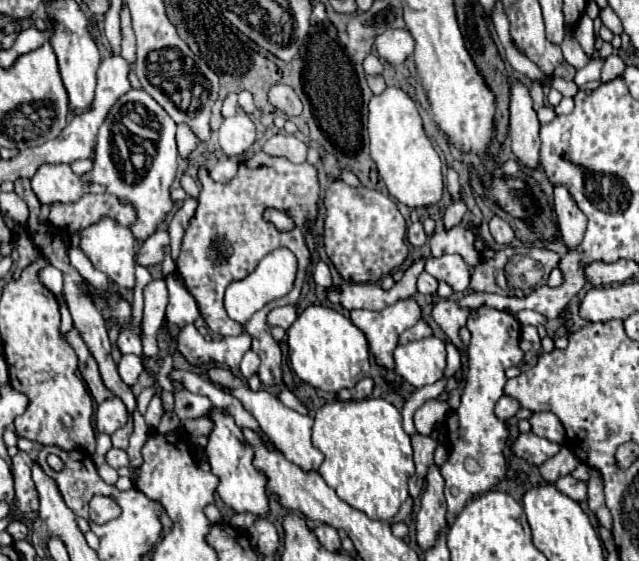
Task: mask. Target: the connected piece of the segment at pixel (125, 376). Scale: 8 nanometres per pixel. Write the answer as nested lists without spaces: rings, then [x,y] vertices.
[[[123,354],[121,356],[121,362],[119,362],[119,376],[121,380],[127,384],[127,386],[133,386],[137,384],[141,372],[143,372],[143,362],[141,358],[133,356],[133,354]]]

